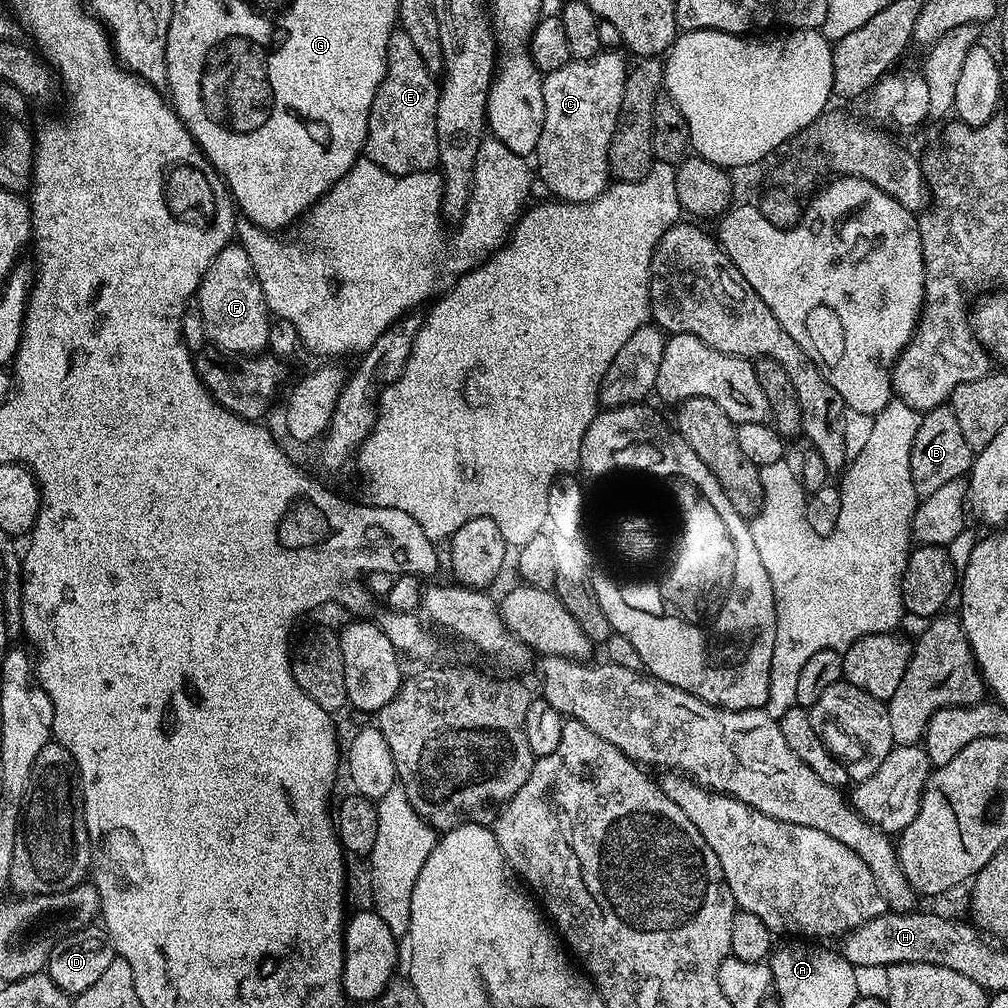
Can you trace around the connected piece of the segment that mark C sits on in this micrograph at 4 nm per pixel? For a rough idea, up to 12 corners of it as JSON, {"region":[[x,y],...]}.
{"region":[[620,50],[543,73],[534,156],[549,193],[590,204],[629,61]]}

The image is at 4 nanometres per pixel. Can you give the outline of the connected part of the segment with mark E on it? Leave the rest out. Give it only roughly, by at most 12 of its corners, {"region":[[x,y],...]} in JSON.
{"region":[[403,30],[388,43],[363,155],[395,176],[438,158],[440,84]]}

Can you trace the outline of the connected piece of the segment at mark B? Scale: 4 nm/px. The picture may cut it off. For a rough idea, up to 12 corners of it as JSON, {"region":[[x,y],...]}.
{"region":[[951,407],[923,413],[910,454],[917,497],[967,477],[974,451]]}

